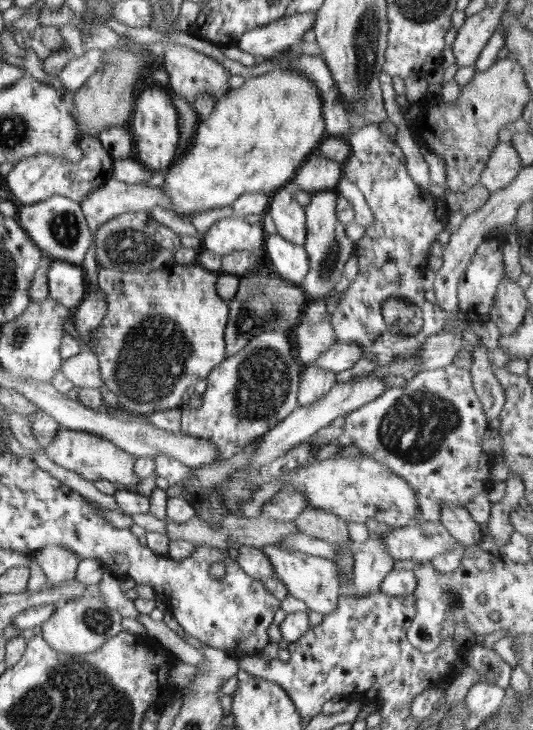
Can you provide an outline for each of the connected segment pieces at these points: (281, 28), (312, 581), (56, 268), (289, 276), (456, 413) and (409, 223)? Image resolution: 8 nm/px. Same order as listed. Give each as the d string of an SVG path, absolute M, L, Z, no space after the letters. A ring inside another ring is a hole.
M315 12L294 13L270 24L246 31L238 38L240 51L255 57L274 59L301 41L302 35L312 28Z
M264 546L262 552L268 556L272 570L278 576L290 595L302 600L309 609L328 616L330 612L334 612L338 608L339 602L339 588L338 582L339 568L333 560L326 560L326 558L316 557L302 553L301 551L294 551L288 547L282 546Z
M52 260L46 276L49 298L58 301L62 306L77 307L89 292L82 266Z
M275 233L265 236L263 250L262 261L274 273L294 284L304 280L309 269L308 253L304 245L290 242Z
M454 363L448 366L443 366L441 369L425 370L414 374L414 376L407 381L405 386L391 387L382 391L379 397L367 402L363 407L357 408L347 414L345 417L345 423L343 433L338 442L345 446L356 446L365 455L372 457L374 460L384 463L396 476L403 478L408 486L415 492L417 502L417 513L415 514L414 523L422 524L424 522L441 522L441 510L443 506L441 504L455 504L456 506L464 506L466 502L472 500L475 496L478 496L483 490L488 489L490 482L490 458L481 447L481 440L489 429L489 422L484 412L484 407L474 390L472 375L470 370L464 370L455 366Z
M377 124L366 126L352 134L348 138L348 144L351 153L342 165L343 174L350 182L354 182L363 194L374 213L374 221L365 228L364 236L356 241L354 253L358 258L359 271L354 281L342 284L342 296L335 312L331 314L330 321L338 339L337 343L358 343L362 346L363 356L382 367L396 358L410 357L420 351L427 337L445 329L445 324L449 322L447 312L438 303L432 303L424 297L425 291L421 283L430 256L430 246L445 229L446 210L441 210L433 200L425 198L408 174L403 150L394 142L390 142ZM384 264L398 267L400 284L394 284L386 278L382 271Z

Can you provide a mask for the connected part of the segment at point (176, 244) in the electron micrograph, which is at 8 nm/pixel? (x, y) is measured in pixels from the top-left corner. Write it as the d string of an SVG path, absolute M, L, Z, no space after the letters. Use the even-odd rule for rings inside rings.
M126 212L100 225L95 232L95 257L104 269L120 272L147 273L173 262L174 254L182 248L180 236L170 227L147 213Z

